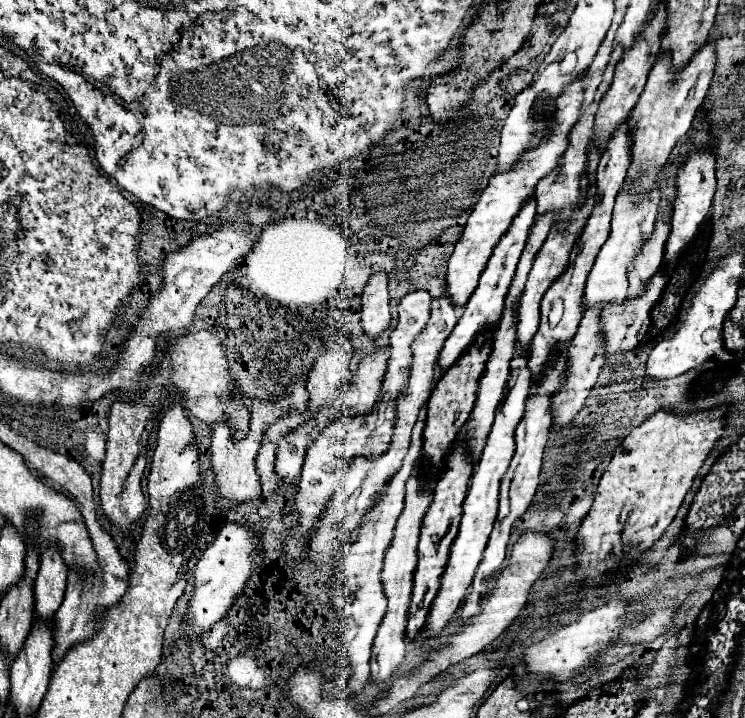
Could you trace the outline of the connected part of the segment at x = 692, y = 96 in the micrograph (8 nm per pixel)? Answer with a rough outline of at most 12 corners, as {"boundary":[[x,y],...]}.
{"boundary":[[714,40],[672,70],[658,58],[628,122],[624,188],[648,192],[690,130],[714,68]]}

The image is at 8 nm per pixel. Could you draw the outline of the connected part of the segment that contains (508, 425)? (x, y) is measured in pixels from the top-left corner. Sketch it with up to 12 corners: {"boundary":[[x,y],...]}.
{"boundary":[[514,352],[424,628],[436,636],[472,584],[496,522],[532,372]]}

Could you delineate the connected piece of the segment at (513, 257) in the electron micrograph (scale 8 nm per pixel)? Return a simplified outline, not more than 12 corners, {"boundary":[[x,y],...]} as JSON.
{"boundary":[[516,214],[462,318],[440,352],[448,370],[484,328],[494,328],[536,216]]}

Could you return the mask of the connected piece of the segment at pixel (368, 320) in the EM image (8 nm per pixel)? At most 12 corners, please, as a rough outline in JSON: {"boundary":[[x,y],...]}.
{"boundary":[[376,270],[362,294],[362,328],[388,328],[388,274]]}

